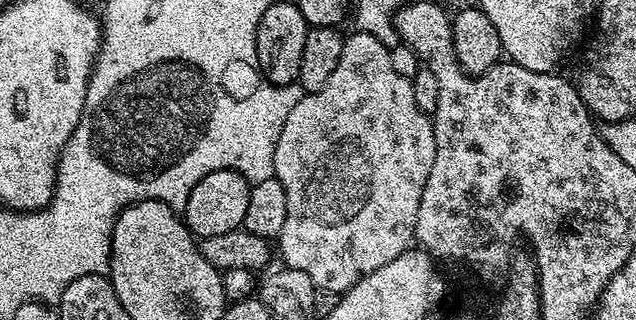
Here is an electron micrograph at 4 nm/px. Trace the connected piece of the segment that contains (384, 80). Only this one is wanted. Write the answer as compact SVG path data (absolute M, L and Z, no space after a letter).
M362 32L352 33L352 38L348 37L344 41L341 48L341 60L337 60L337 68L333 68L333 76L329 76L329 80L325 84L325 88L321 88L312 94L304 93L300 97L299 103L291 109L289 116L285 120L285 124L281 128L281 136L277 140L277 152L275 153L275 178L281 184L281 188L285 188L285 228L281 228L277 239L277 250L283 253L283 258L288 262L292 271L309 276L309 280L313 280L316 291L323 292L328 290L334 296L342 295L343 291L348 290L353 284L357 284L357 280L361 280L365 276L369 276L369 272L377 272L377 268L385 268L385 264L389 264L389 260L397 260L397 256L401 256L412 245L415 237L415 225L417 224L417 208L421 204L421 192L425 188L425 180L429 180L429 168L433 168L433 156L435 155L435 127L432 119L425 112L421 112L421 108L417 108L417 100L413 96L413 88L411 87L411 79L401 76L393 68L393 60L391 59L391 51L381 40L377 40L377 36L365 34Z

